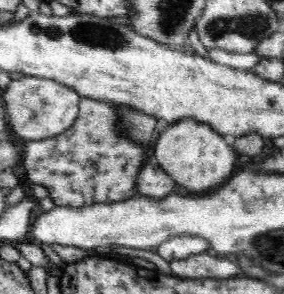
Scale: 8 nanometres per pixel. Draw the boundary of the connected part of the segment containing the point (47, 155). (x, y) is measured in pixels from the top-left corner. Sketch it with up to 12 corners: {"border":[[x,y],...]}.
{"border":[[105,100],[62,134],[26,141],[25,184],[55,206],[135,196],[148,147]]}

